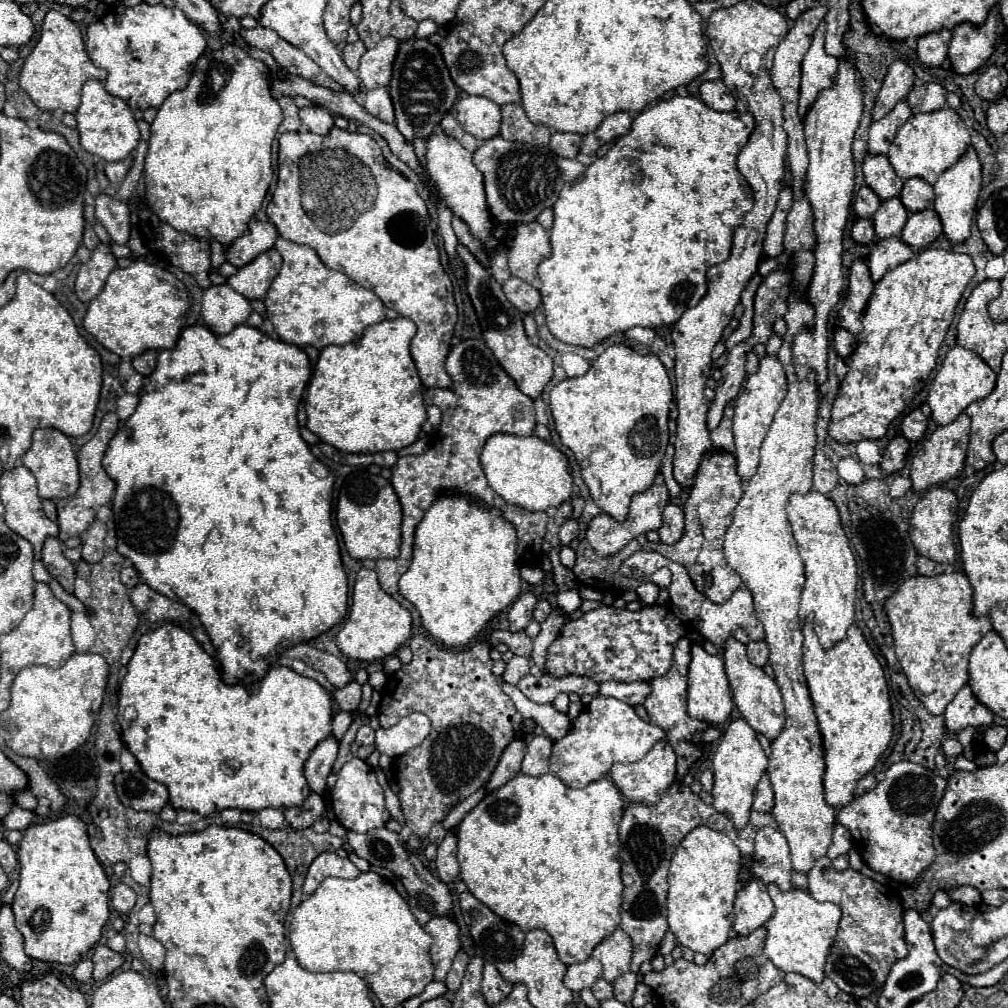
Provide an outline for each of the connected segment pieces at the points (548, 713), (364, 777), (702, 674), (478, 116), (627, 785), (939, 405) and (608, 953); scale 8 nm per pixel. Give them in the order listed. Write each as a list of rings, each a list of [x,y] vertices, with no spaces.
[[[501,683],[501,689],[513,699],[515,709],[523,715],[523,719],[535,721],[535,725],[543,727],[543,731],[551,735],[551,739],[557,741],[567,735],[571,721],[565,713],[559,713],[551,703],[545,703],[545,705],[533,703],[515,685],[509,685],[509,683]]]
[[[353,757],[351,761],[347,761],[343,765],[343,769],[337,773],[337,783],[331,791],[330,803],[335,817],[345,829],[349,831],[357,831],[357,833],[367,833],[375,827],[383,827],[391,815],[385,809],[383,803],[383,789],[377,783],[375,771],[359,757]]]
[[[693,645],[691,649],[691,665],[689,665],[689,695],[687,695],[687,713],[693,719],[705,721],[709,725],[723,725],[733,709],[733,697],[729,689],[729,681],[723,669],[723,659],[717,655],[709,655],[701,645]]]
[[[465,95],[455,103],[455,109],[461,127],[479,141],[499,135],[501,107],[487,97]]]
[[[659,741],[641,761],[613,765],[611,779],[629,801],[655,805],[675,781],[675,751],[667,741]]]
[[[953,347],[947,355],[945,361],[941,365],[941,369],[937,371],[931,389],[929,389],[929,397],[927,403],[931,407],[931,417],[937,425],[949,425],[951,421],[955,421],[955,417],[959,417],[961,411],[967,409],[969,403],[979,401],[983,397],[987,397],[991,393],[991,389],[995,387],[995,373],[993,369],[973,351],[967,351],[963,347]]]
[[[617,927],[611,937],[603,939],[595,949],[593,957],[603,963],[603,977],[605,981],[613,983],[617,977],[629,971],[631,963],[631,937]]]

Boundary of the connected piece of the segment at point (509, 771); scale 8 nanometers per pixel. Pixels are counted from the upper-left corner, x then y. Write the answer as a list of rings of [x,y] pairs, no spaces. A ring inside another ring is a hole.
[[[519,735],[507,745],[507,749],[503,751],[503,755],[501,755],[501,759],[499,759],[499,763],[497,763],[491,779],[489,779],[489,783],[485,785],[487,791],[499,789],[501,785],[505,785],[509,779],[513,779],[513,777],[519,773],[525,745],[527,745],[525,739],[519,737]]]

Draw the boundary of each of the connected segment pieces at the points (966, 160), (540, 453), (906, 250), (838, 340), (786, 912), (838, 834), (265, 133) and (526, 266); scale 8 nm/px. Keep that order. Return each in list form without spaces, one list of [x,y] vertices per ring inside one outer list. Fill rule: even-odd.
[[[969,147],[953,167],[941,173],[933,189],[935,189],[935,211],[939,213],[947,239],[951,243],[963,243],[969,237],[975,207],[979,201],[979,191],[981,191],[981,163],[975,149]]]
[[[491,435],[481,451],[481,467],[485,471],[489,487],[495,493],[499,493],[507,503],[529,511],[547,511],[547,507],[559,507],[569,499],[573,491],[573,477],[567,471],[567,457],[537,435]]]
[[[899,237],[877,241],[869,255],[869,269],[873,281],[877,283],[885,273],[895,269],[903,261],[909,261],[911,257],[913,257],[913,249],[907,243],[903,243]]]
[[[839,329],[837,333],[835,333],[835,339],[833,339],[833,345],[835,345],[835,351],[839,353],[839,357],[847,357],[847,355],[851,355],[853,351],[855,351],[855,345],[857,345],[857,341],[855,341],[855,337],[849,333],[849,331],[845,331],[845,329]]]
[[[767,885],[767,891],[775,903],[775,913],[765,923],[767,937],[765,937],[763,955],[785,973],[793,971],[803,977],[809,977],[815,983],[821,983],[825,977],[823,967],[827,953],[837,937],[841,909],[835,903],[819,903],[809,895],[809,891],[797,887],[781,891],[775,885]]]
[[[837,825],[835,831],[833,831],[833,843],[831,843],[829,851],[827,851],[827,857],[835,859],[835,857],[847,853],[851,847],[853,847],[851,845],[851,833],[843,825]]]
[[[225,45],[215,53],[203,55],[197,61],[189,85],[171,93],[161,103],[159,113],[151,123],[149,153],[145,157],[147,205],[173,229],[207,241],[219,241],[223,247],[229,247],[235,237],[241,237],[247,231],[251,217],[263,205],[273,179],[271,149],[281,121],[283,113],[271,95],[269,69],[265,63],[255,61],[245,49],[237,45]],[[215,71],[223,77],[223,83],[217,89],[213,87]]]
[[[531,221],[527,225],[517,225],[513,229],[513,237],[507,243],[509,251],[509,269],[515,277],[533,283],[537,277],[537,265],[551,255],[551,243],[547,231]]]

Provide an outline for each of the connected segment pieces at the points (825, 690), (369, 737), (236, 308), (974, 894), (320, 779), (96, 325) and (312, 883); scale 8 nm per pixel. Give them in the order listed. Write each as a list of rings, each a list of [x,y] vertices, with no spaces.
[[[811,617],[803,627],[803,667],[807,687],[813,699],[819,731],[825,749],[825,801],[839,809],[853,799],[853,789],[865,777],[893,737],[893,718],[885,673],[863,633],[855,625],[849,627],[847,639],[831,649],[823,649],[815,637]]]
[[[363,723],[361,727],[359,727],[359,731],[357,731],[357,737],[355,737],[355,741],[359,743],[359,745],[373,745],[373,739],[375,737],[375,731],[371,729],[371,725],[369,723]]]
[[[227,283],[211,285],[201,299],[201,317],[205,325],[217,333],[229,333],[235,325],[241,325],[251,315],[249,301],[233,291]]]
[[[967,885],[949,891],[949,897],[951,897],[953,901],[965,903],[965,905],[979,905],[979,903],[981,903],[981,893],[979,893],[975,887],[967,887]]]
[[[327,737],[325,741],[321,741],[309,755],[307,763],[305,763],[305,777],[309,781],[309,787],[323,795],[325,791],[325,781],[327,781],[327,775],[331,773],[333,769],[333,763],[337,759],[337,749],[339,749],[339,743],[335,737]]]
[[[135,259],[125,269],[111,271],[103,291],[89,303],[83,325],[109,351],[133,359],[147,349],[173,349],[189,309],[187,287],[167,269]]]
[[[321,853],[309,867],[305,883],[303,883],[303,893],[311,895],[319,883],[323,881],[323,877],[341,877],[341,879],[353,879],[359,877],[359,869],[347,859],[347,857],[339,857],[337,853]]]

